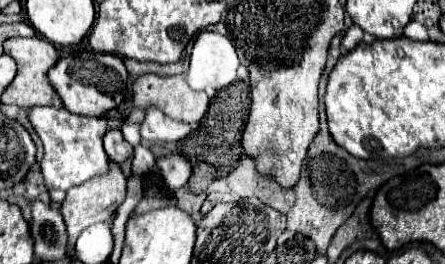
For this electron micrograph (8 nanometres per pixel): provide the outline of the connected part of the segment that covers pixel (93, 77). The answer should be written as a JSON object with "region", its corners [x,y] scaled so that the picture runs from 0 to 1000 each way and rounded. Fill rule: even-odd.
{"region":[[[193,189],[184,205],[153,205],[135,220],[130,242],[108,273],[108,295],[117,326],[130,341],[144,409],[153,409],[162,432],[234,439],[279,379],[288,273],[279,258],[274,220]]]}

